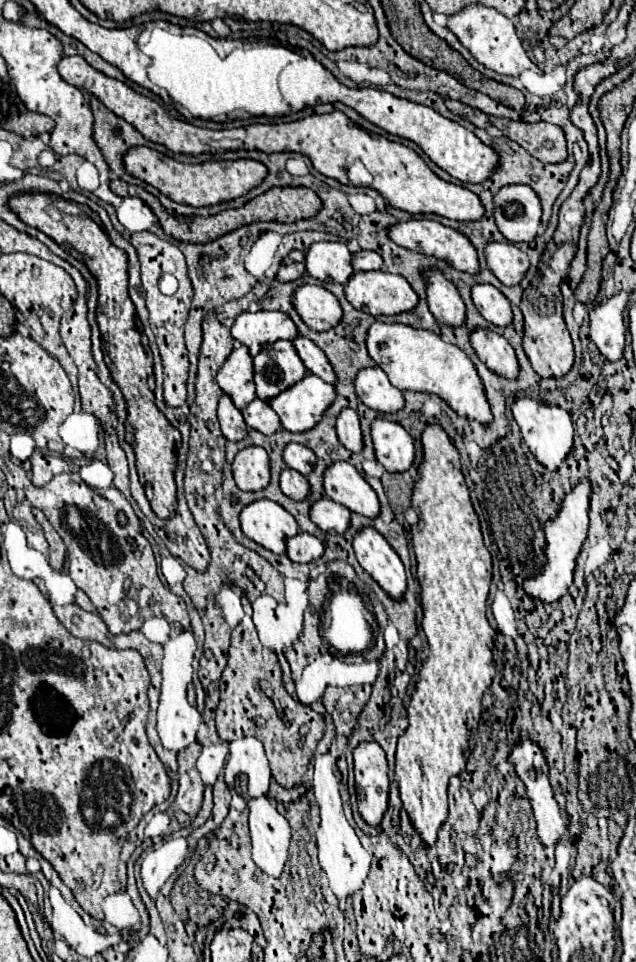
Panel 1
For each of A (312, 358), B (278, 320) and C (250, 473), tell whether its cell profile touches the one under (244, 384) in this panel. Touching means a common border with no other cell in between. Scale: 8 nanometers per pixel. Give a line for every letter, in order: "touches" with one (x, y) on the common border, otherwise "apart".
A: apart
B: touches (246, 346)
C: apart

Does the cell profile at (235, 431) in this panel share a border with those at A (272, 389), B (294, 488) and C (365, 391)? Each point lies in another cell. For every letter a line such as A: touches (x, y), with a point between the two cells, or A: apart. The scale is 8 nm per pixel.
A: apart
B: apart
C: apart

